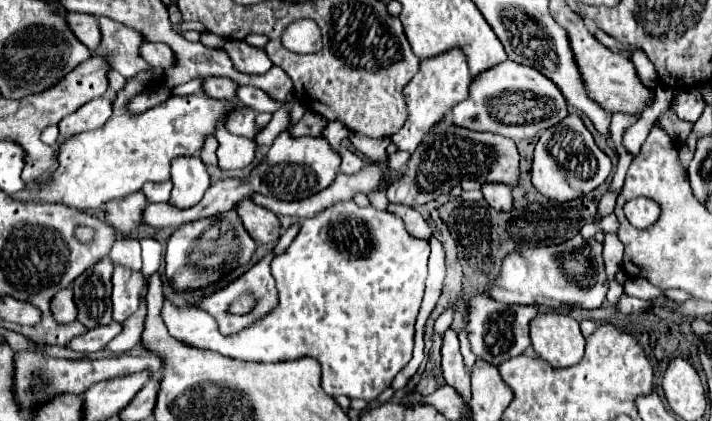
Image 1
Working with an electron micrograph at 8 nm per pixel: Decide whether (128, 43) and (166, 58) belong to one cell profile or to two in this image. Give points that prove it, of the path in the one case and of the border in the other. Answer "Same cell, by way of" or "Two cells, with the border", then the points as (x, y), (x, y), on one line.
Two cells, with the border (145, 41), (145, 43), (143, 43), (140, 47), (141, 57), (148, 64), (150, 64), (150, 66), (163, 68), (163, 71), (165, 71)

